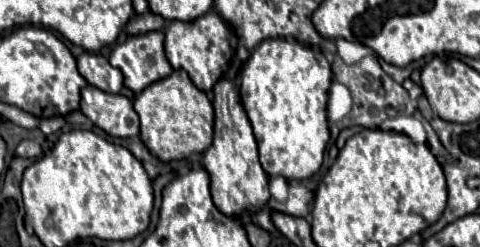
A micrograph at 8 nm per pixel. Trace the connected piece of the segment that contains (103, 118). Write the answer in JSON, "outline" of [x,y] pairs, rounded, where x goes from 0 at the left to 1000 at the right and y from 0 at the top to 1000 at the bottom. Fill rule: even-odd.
{"outline":[[[192,344],[171,360],[167,449],[196,490],[200,514],[217,522],[238,555],[275,555],[292,538],[288,466],[275,409],[258,385],[221,377]]]}

